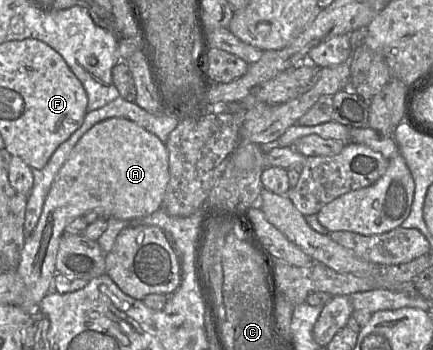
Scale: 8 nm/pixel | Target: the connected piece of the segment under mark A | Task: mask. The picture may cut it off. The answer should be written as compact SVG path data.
M109 118L90 128L58 172L39 221L25 240L16 270L25 290L17 305L33 312L52 290L60 241L72 220L90 211L119 220L148 216L161 208L168 182L168 152L156 135L124 118Z

